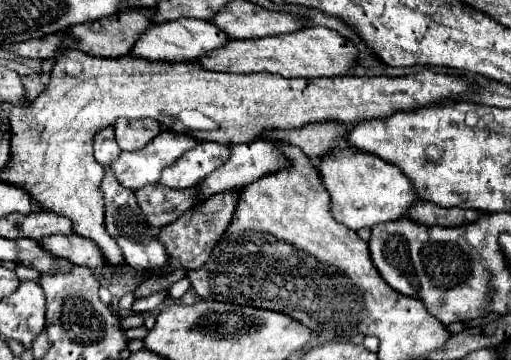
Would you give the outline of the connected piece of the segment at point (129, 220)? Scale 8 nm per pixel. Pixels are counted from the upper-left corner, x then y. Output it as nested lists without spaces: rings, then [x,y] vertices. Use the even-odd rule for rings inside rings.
[[[106,168],[104,182],[102,182],[102,194],[104,194],[104,200],[106,200],[106,230],[118,242],[118,246],[122,248],[126,264],[132,266],[134,270],[162,272],[168,266],[168,252],[162,246],[162,242],[158,242],[158,232],[160,230],[152,230],[148,226],[148,222],[144,222],[144,214],[142,214],[142,210],[136,202],[134,192],[120,186],[116,182],[116,178],[110,174],[108,168]]]

